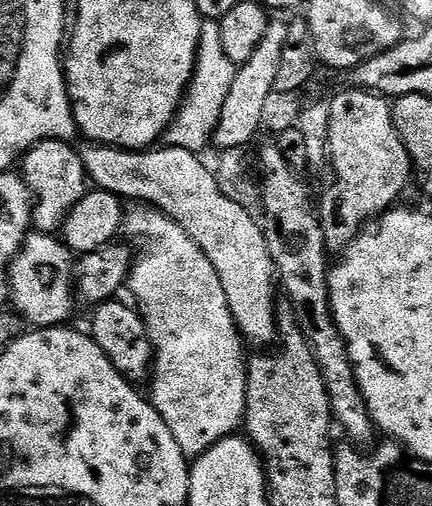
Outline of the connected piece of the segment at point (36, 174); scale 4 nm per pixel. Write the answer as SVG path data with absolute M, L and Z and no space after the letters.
M40 141L21 158L21 176L25 177L36 198L33 228L37 232L57 234L72 207L76 207L88 191L85 163L82 162L81 152L74 147L69 141Z

